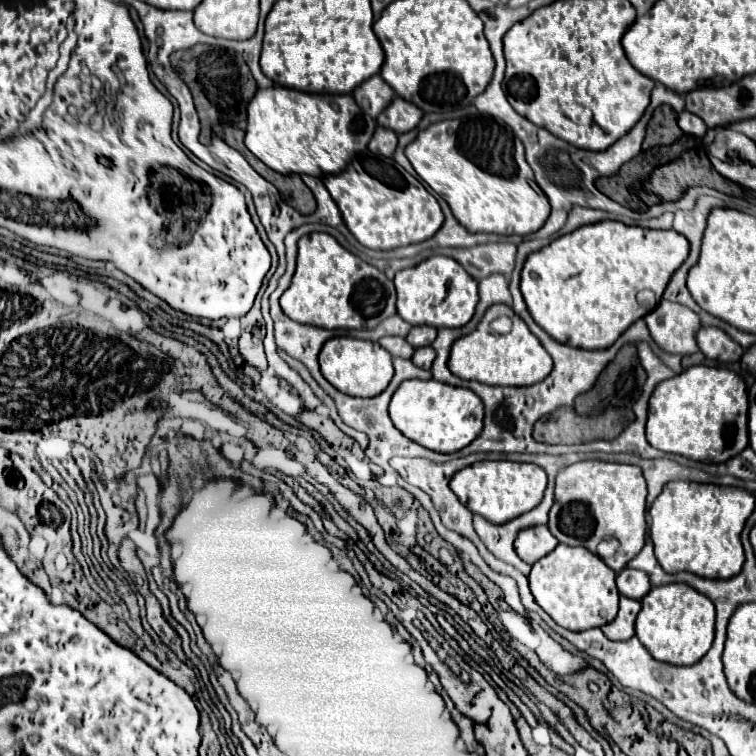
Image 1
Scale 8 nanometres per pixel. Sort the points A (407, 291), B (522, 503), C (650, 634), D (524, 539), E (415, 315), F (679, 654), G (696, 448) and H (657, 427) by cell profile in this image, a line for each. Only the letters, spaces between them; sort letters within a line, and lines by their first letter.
A E
B
C F
D
G H

